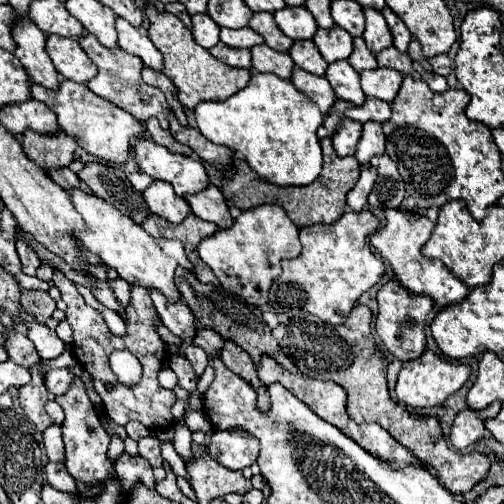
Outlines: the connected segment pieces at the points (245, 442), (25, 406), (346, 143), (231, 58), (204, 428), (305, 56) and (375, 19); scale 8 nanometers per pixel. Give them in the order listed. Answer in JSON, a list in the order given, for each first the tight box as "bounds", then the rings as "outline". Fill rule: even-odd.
[{"bounds":[208,428,260,470],"outline":[[[230,428],[214,432],[208,444],[210,456],[230,470],[242,470],[256,462],[260,442],[256,436],[242,428]]]},{"bounds":[20,364,52,431],"outline":[[[40,364],[32,366],[30,372],[32,372],[32,382],[20,388],[20,406],[31,422],[36,424],[36,428],[44,431],[52,424],[52,420],[44,412],[44,404],[48,398],[46,398],[46,386],[42,380]]]},{"bounds":[332,118,362,156],"outline":[[[346,118],[344,128],[340,128],[340,132],[336,132],[336,136],[332,136],[334,150],[340,156],[354,156],[360,138],[362,138],[362,124]]]},{"bounds":[210,42,252,70],"outline":[[[218,42],[214,48],[210,48],[210,54],[218,60],[222,60],[224,64],[228,66],[236,66],[236,68],[246,68],[250,70],[252,68],[252,54],[250,50],[238,50],[238,48],[230,48],[222,42]]]},{"bounds":[186,412,212,434],"outline":[[[190,412],[186,416],[186,424],[192,432],[204,432],[206,434],[206,432],[212,430],[212,424],[210,424],[210,420],[204,412]]]},{"bounds":[290,40,328,76],"outline":[[[300,40],[294,42],[294,46],[290,48],[290,56],[296,62],[296,66],[300,66],[306,72],[312,72],[316,76],[324,76],[328,64],[322,60],[316,44],[312,40]]]},{"bounds":[364,8,392,56],"outline":[[[372,8],[364,10],[366,14],[366,30],[364,30],[364,40],[366,46],[370,48],[370,52],[376,56],[380,50],[390,48],[392,42],[392,34],[388,30],[388,24],[384,20],[384,16]]]}]

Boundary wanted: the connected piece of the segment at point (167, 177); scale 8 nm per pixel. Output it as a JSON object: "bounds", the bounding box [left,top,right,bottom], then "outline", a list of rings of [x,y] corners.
{"bounds":[134,138,208,196],"outline":[[[140,138],[134,146],[134,156],[142,172],[154,180],[170,182],[180,196],[196,194],[208,186],[208,176],[200,160],[174,154],[154,140]]]}

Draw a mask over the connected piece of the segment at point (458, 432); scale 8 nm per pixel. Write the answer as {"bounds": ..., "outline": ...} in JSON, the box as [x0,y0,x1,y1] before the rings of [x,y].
{"bounds":[450,400,502,450],"outline":[[[496,400],[484,410],[470,410],[470,408],[466,408],[466,410],[458,412],[456,418],[454,418],[454,424],[452,424],[452,432],[450,432],[450,440],[452,440],[454,448],[464,450],[470,444],[478,442],[482,438],[484,430],[486,430],[484,428],[484,416],[492,418],[492,416],[496,416],[500,412],[500,408],[502,408],[502,402]]]}

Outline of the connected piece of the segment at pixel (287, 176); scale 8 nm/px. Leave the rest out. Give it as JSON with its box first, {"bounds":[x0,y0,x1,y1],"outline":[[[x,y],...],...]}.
{"bounds":[194,72,324,186],"outline":[[[258,72],[250,78],[250,84],[244,90],[222,102],[200,102],[194,114],[202,136],[214,144],[224,144],[242,152],[250,168],[272,184],[306,186],[320,176],[322,150],[320,140],[316,138],[316,130],[324,116],[288,80]]]}

